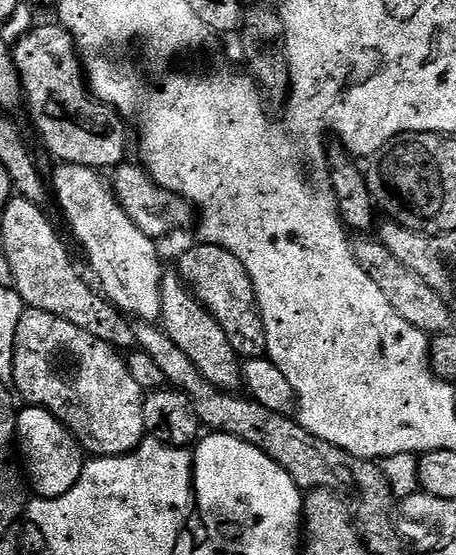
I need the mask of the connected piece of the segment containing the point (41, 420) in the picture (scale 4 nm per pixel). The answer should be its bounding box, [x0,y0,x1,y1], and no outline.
[16,406,86,500]

